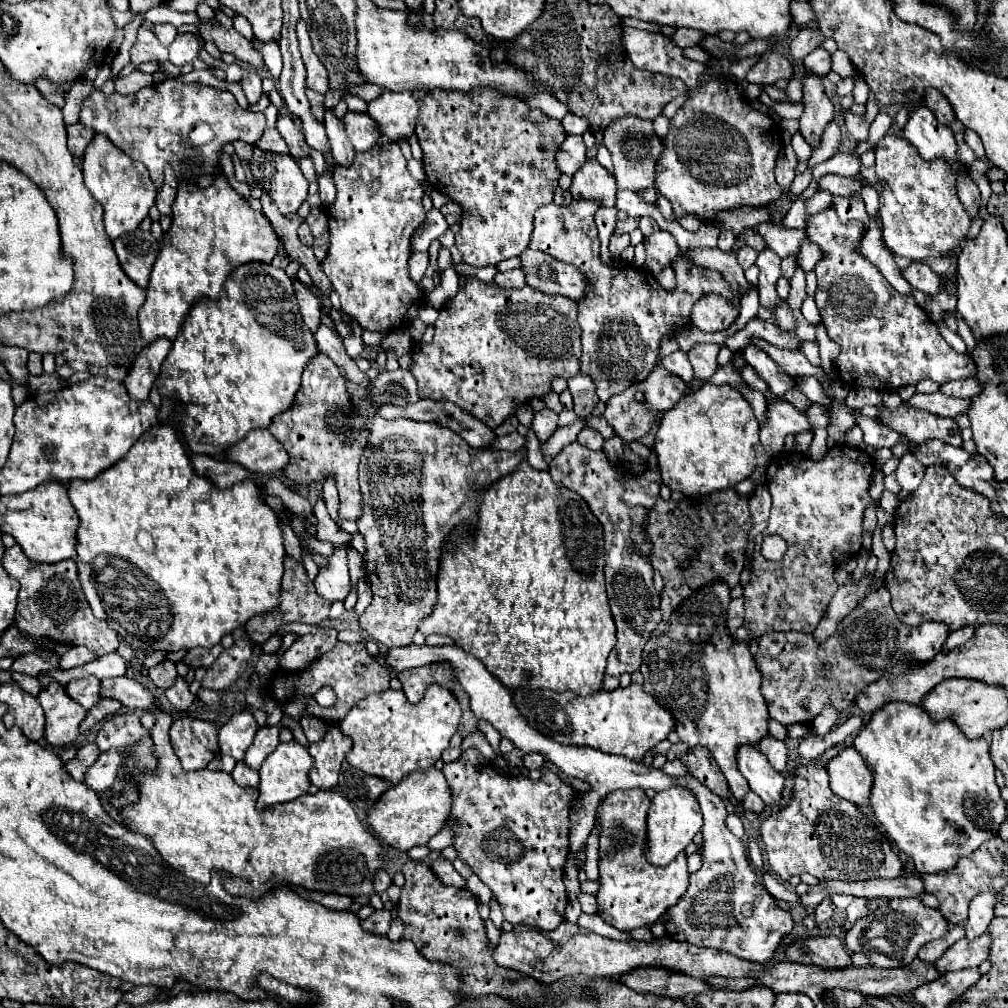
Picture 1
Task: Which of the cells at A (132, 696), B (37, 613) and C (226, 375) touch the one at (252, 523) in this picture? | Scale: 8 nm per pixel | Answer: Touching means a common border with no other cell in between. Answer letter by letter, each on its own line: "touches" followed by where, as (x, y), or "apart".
A: apart
B: touches (90, 606)
C: touches (181, 436)

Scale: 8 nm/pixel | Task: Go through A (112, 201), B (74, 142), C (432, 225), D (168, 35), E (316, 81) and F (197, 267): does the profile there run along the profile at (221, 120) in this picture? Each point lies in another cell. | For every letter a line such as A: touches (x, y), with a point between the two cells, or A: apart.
A: touches (130, 157)
B: touches (87, 126)
C: apart
D: apart
E: apart
F: touches (185, 163)

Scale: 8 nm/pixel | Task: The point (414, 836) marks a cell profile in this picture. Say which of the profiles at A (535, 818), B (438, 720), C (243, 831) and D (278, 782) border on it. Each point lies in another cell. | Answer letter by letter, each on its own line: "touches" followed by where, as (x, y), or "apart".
A: touches (450, 795)
B: touches (411, 773)
C: touches (375, 835)
D: apart

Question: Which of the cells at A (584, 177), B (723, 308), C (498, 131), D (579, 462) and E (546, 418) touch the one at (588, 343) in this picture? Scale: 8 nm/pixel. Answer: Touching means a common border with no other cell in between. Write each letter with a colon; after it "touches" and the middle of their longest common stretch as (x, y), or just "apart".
A: touches (590, 199)
B: touches (710, 294)
C: touches (533, 221)
D: apart
E: apart

